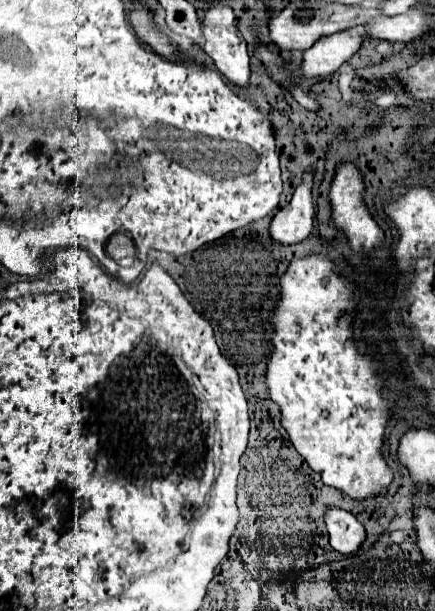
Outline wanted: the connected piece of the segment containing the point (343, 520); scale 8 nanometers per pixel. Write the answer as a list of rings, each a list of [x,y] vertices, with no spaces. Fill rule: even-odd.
[[[331,508],[325,514],[325,524],[329,530],[329,544],[339,554],[353,554],[365,540],[363,524],[349,512],[341,508]]]

